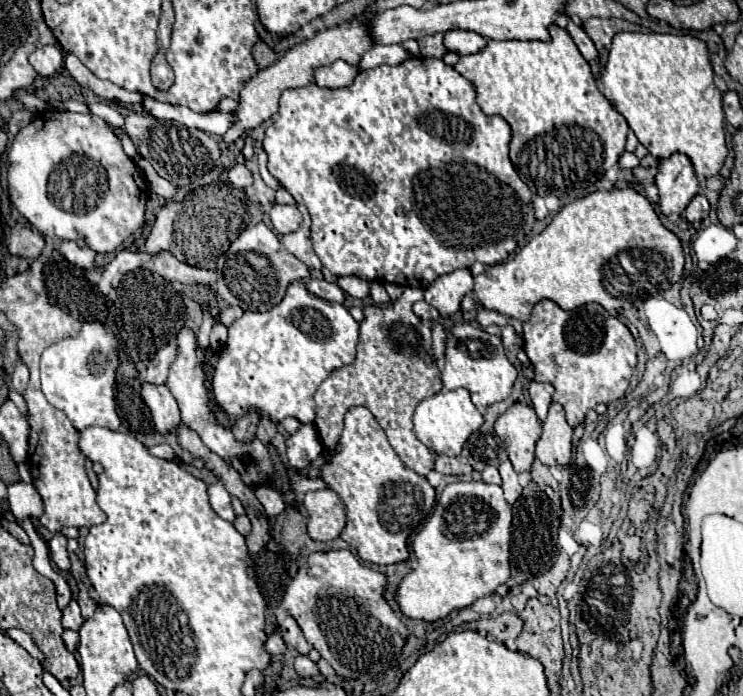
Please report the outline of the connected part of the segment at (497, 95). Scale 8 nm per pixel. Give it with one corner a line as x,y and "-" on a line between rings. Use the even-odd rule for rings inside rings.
557,25
549,29
551,41
493,41
475,55
465,55
455,65
469,79
477,93
477,103
485,115
501,115
513,131
511,161
527,187
541,195
557,195
565,203
585,197
597,189
597,181
613,167
625,151
629,125
621,113
597,89
589,63
579,53
569,33

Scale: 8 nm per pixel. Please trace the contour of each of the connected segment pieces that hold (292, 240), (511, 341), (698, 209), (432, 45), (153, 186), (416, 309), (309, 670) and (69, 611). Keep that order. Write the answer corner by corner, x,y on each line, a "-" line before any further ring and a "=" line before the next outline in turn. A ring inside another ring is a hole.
301,205
301,213
303,213
303,223
295,233
289,235
279,235
279,239
283,241
285,249
289,253
293,253
297,259
301,259
305,265
309,265
311,269
321,269
319,257
315,255
313,247
311,247
311,239
309,239
309,227
311,227
311,219
309,219
309,211
305,209
305,205
=
511,325
502,327
502,333
501,339
505,348
512,347
515,350
520,350
522,348
520,344
520,342
522,342
522,338
519,338
=
695,195
695,197
691,199
691,203
687,205
687,209
685,209
687,221
689,221
689,223
701,221
701,219
705,219
707,215
709,215
709,201
707,201
703,195
=
435,33
435,35
429,35
429,37
421,37
421,39
417,39
417,43
421,47
421,55
423,57
437,57
437,59
441,59
447,53
441,33
=
139,156
137,165
139,165
139,171
143,173
151,193
157,193
161,197
173,197
175,195
175,187
167,179
159,177
149,161
145,161
145,159
=
417,301
415,305
413,305
413,313
417,315
417,317
421,317
421,319
439,319
439,313
437,313
437,309
435,307
431,307
427,301
=
297,655
295,661
293,661
293,665
295,665
295,671
297,671
299,677
315,677
315,675
319,675
317,663
313,663
313,661
311,661
309,657
305,657
305,655
=
71,599
71,603
69,603
67,609
63,611
63,627
67,627
67,629
79,629
81,625
83,625
81,609
79,609
77,601

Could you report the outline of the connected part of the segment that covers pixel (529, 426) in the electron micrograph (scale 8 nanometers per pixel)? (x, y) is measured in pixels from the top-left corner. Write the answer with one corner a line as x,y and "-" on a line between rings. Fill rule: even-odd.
525,403
511,405
495,421
495,431
505,443
505,451
515,471
531,471
535,461
535,443
541,437
541,421
537,419
535,409

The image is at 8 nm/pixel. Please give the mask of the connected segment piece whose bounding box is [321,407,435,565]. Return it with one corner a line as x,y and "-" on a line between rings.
351,407
347,411
337,451
325,451
323,455
327,463
321,469
321,479
343,499
347,509
347,525
341,539
355,547
367,563
389,565
407,561
409,535
427,519
435,503
435,489
429,481
399,459
381,425
365,407

